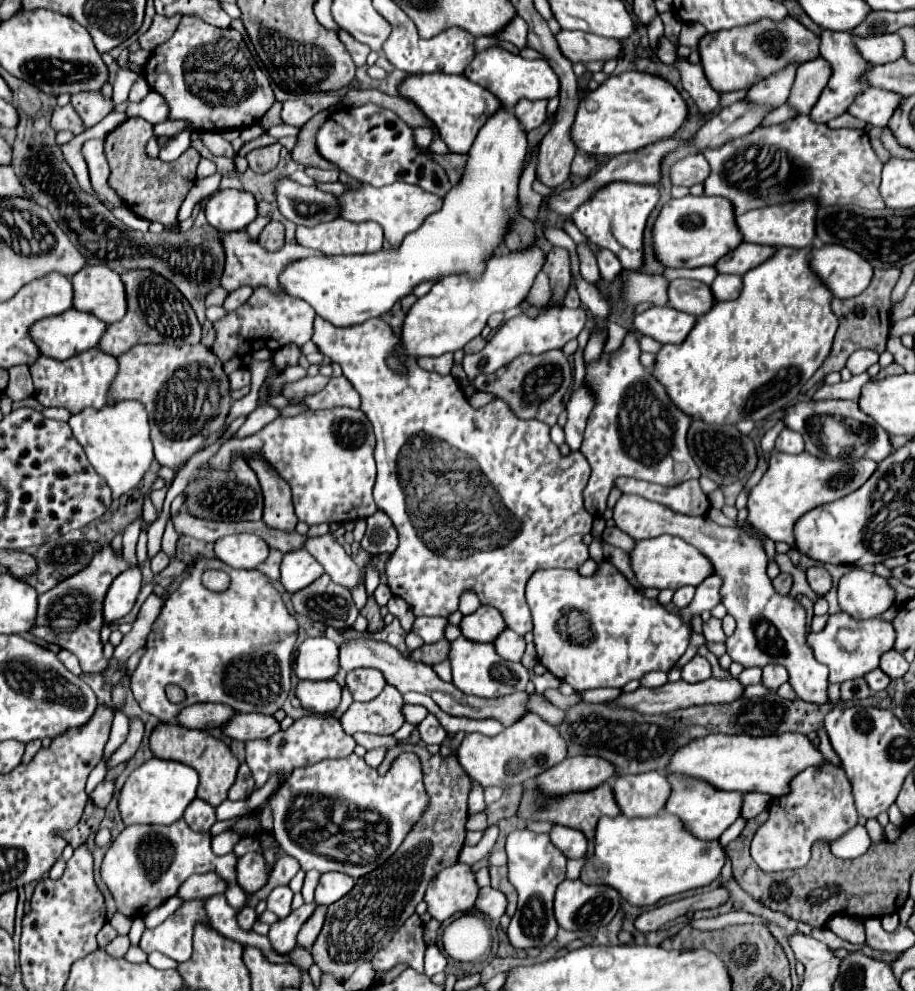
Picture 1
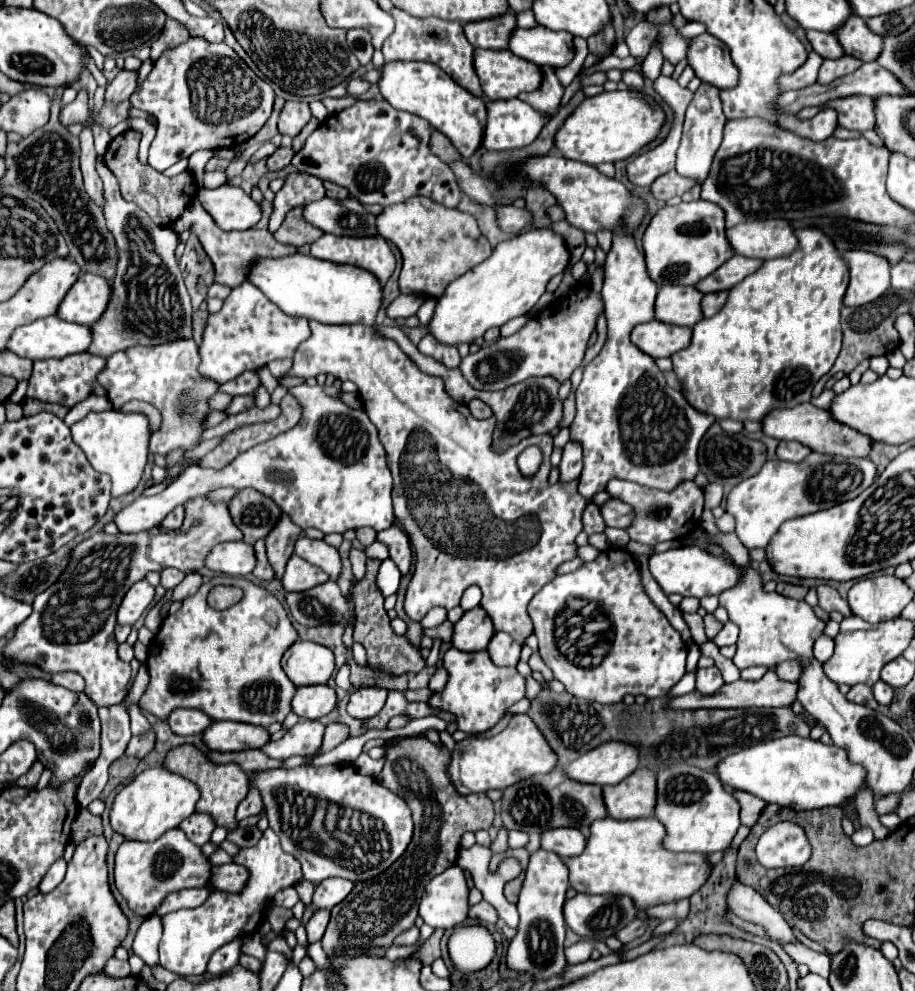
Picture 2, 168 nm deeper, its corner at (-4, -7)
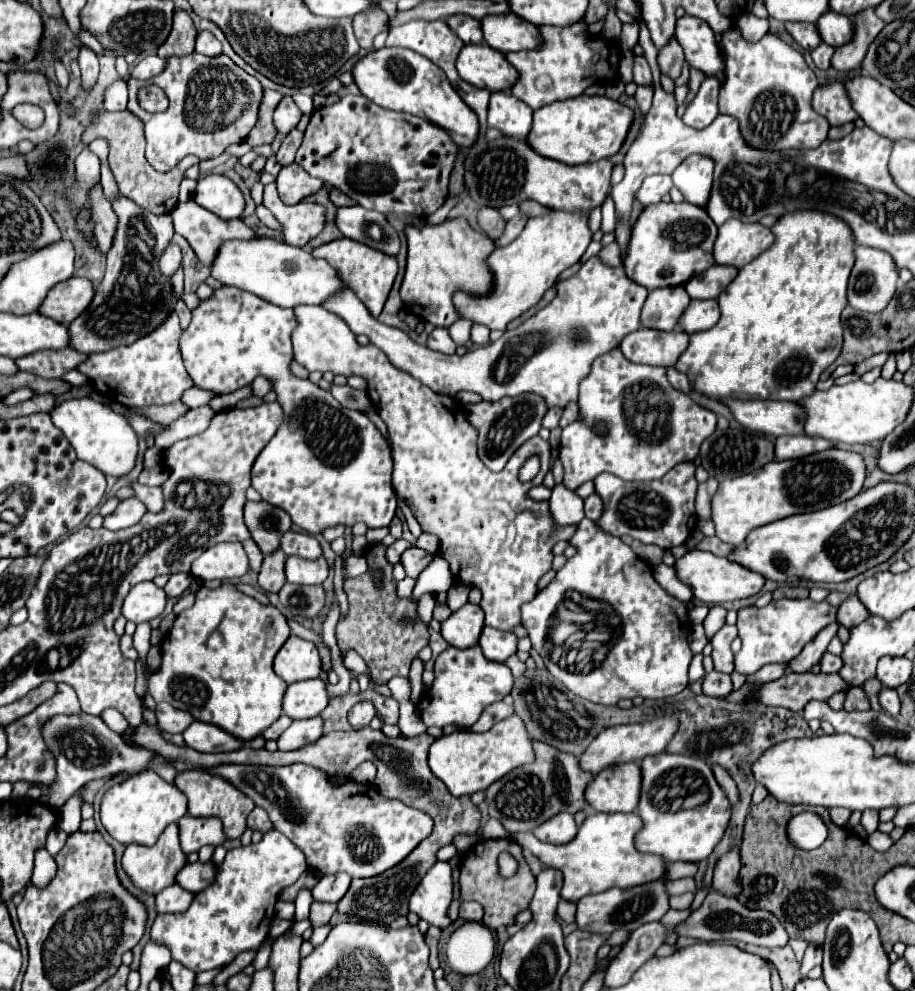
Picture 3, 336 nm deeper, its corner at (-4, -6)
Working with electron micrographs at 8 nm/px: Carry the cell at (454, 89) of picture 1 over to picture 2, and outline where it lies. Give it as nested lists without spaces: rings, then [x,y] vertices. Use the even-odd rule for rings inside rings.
[[[387,62],[379,68],[379,92],[381,96],[395,108],[405,110],[409,114],[417,114],[425,118],[433,128],[443,132],[451,144],[459,150],[459,154],[469,160],[475,150],[481,146],[487,108],[483,98],[469,96],[467,90],[459,88],[437,64],[431,62]]]

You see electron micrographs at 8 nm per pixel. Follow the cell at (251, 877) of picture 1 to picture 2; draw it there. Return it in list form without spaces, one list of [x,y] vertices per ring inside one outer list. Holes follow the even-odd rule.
[[[235,862],[213,866],[209,876],[209,886],[211,890],[221,890],[221,892],[241,892],[243,884],[247,882],[247,876],[249,872]]]

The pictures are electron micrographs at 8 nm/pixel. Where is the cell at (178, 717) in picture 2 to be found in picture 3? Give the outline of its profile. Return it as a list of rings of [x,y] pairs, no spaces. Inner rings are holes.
[[[159,703],[155,715],[159,729],[165,733],[183,733],[191,725],[191,721],[195,721],[193,715],[187,715],[185,711],[179,711],[167,703]]]

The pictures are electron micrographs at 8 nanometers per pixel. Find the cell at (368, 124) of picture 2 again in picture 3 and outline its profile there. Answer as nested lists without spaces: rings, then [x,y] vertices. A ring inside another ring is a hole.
[[[355,83],[343,86],[337,95],[341,97],[339,103],[313,111],[311,121],[305,129],[303,143],[295,155],[295,163],[301,165],[309,175],[341,189],[361,207],[375,209],[379,213],[395,211],[417,217],[429,217],[431,213],[435,213],[447,199],[449,175],[459,145],[453,143],[447,131],[435,127],[435,123],[427,123],[427,119],[389,111],[371,103],[361,94]]]

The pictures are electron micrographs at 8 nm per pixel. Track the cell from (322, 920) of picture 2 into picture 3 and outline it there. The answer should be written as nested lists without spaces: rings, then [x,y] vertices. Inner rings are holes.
[[[315,901],[311,905],[311,917],[309,917],[311,927],[315,929],[315,927],[321,927],[321,925],[327,925],[329,919],[331,919],[331,915],[335,913],[335,909],[337,909],[335,903],[317,903]]]

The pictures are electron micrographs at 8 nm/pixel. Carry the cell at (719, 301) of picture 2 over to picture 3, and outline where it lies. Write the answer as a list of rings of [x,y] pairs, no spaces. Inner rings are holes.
[[[697,299],[693,301],[685,313],[679,319],[679,327],[685,333],[695,333],[695,331],[703,331],[703,329],[711,329],[715,323],[719,321],[719,307],[717,307],[717,299]]]

